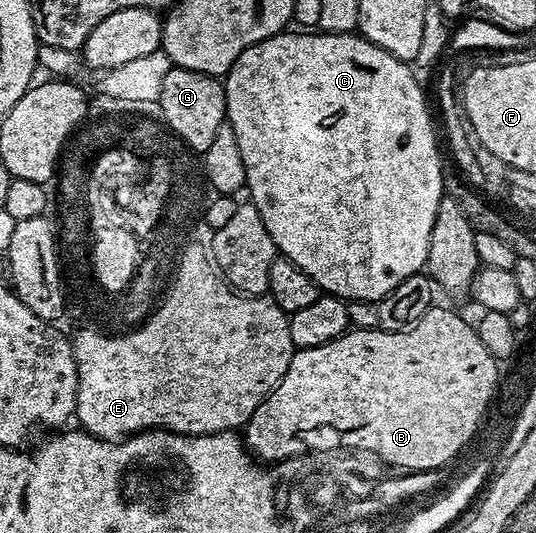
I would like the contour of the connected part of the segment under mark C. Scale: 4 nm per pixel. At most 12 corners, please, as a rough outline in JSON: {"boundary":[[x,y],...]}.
{"boundary":[[289,29],[225,118],[326,295],[426,270],[443,160],[406,60]]}

